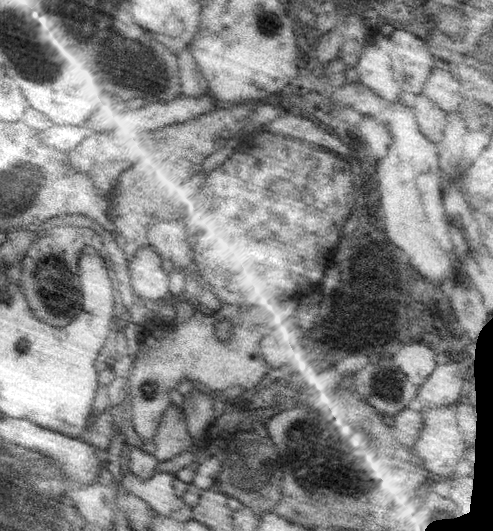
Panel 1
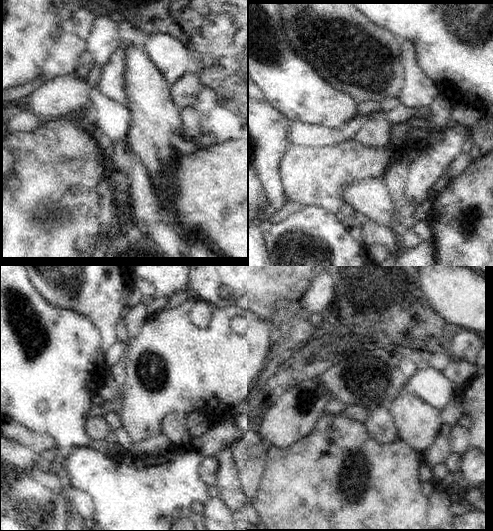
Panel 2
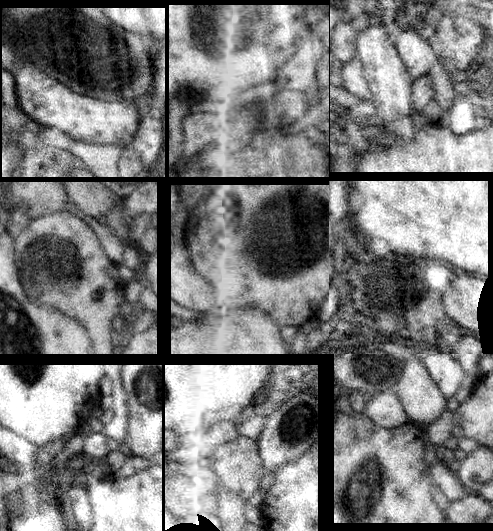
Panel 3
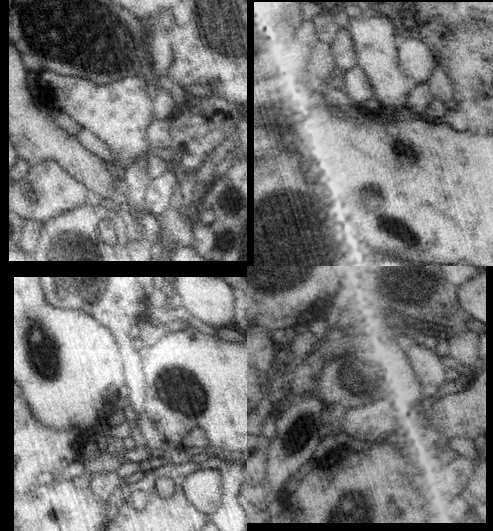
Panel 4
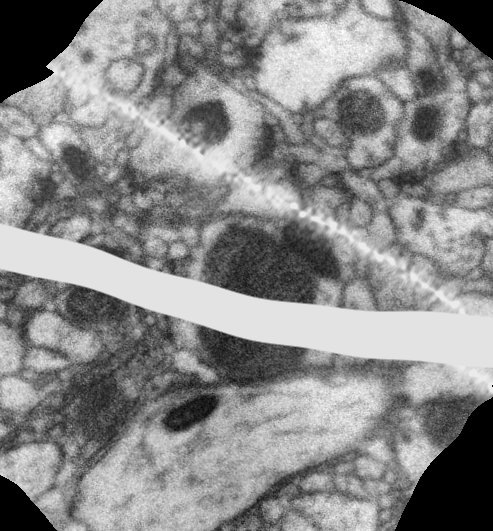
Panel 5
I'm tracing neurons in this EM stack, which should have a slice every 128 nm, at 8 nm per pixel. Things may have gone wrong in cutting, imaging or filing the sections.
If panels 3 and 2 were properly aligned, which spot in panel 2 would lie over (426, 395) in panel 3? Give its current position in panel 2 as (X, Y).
(412, 407)

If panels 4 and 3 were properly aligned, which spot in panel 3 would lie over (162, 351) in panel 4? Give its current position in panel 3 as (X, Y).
(138, 342)

